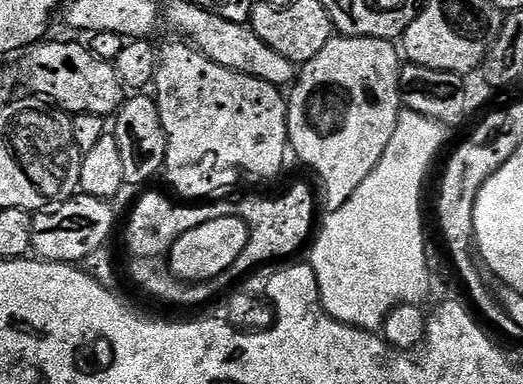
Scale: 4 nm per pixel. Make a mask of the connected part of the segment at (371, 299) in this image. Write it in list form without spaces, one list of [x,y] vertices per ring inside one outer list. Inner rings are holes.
[[[400,111],[397,130],[393,130],[393,138],[389,138],[389,146],[385,146],[385,154],[381,154],[381,162],[377,162],[373,174],[353,190],[353,198],[349,198],[341,210],[328,212],[322,217],[309,263],[315,272],[319,300],[334,320],[354,328],[379,330],[387,315],[399,304],[424,303],[431,288],[431,276],[427,273],[427,248],[423,245],[423,212],[419,209],[419,199],[423,196],[423,179],[435,155],[443,148],[439,132],[441,125],[436,120],[416,112]]]

